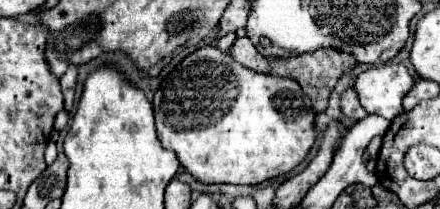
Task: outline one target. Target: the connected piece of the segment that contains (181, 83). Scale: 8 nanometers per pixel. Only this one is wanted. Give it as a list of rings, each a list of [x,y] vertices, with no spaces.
[[[203,46],[199,50],[195,50],[193,54],[189,54],[187,58],[183,58],[161,82],[161,86],[157,88],[155,96],[153,96],[153,110],[155,110],[155,126],[157,126],[157,138],[161,142],[161,146],[165,150],[173,150],[181,162],[181,166],[199,182],[203,184],[217,184],[217,182],[227,182],[227,184],[259,184],[277,176],[283,176],[287,172],[291,172],[301,160],[305,160],[307,152],[311,150],[313,142],[315,142],[315,130],[313,130],[313,120],[315,114],[311,112],[311,102],[309,96],[303,94],[301,86],[295,80],[289,78],[279,78],[279,76],[269,76],[269,74],[259,74],[259,72],[251,72],[245,66],[239,66],[229,54],[221,52],[217,46]]]

